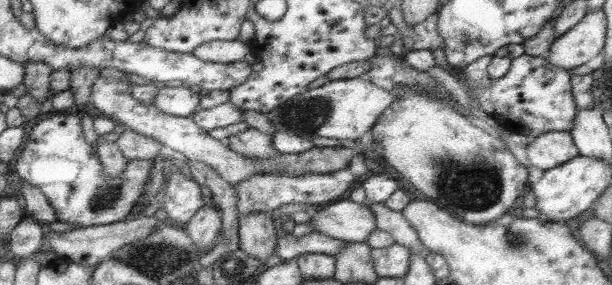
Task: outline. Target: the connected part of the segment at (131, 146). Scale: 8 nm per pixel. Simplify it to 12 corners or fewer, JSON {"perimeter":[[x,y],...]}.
{"perimeter":[[126,129],[114,141],[126,160],[159,158],[160,144]]}

